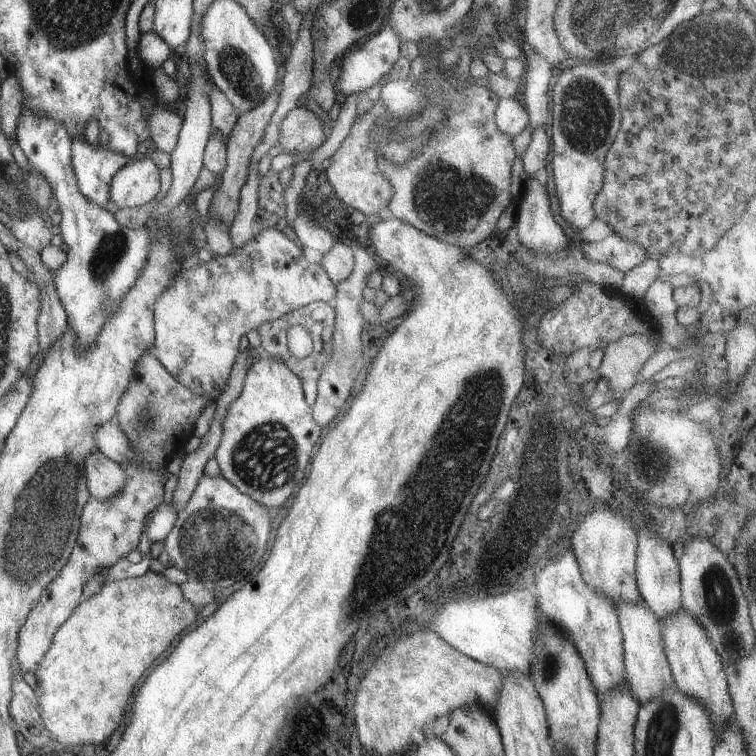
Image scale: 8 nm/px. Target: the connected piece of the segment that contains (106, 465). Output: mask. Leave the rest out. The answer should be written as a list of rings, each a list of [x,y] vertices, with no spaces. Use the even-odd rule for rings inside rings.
[[[91,452],[85,460],[85,476],[89,493],[96,500],[110,500],[126,484],[125,467],[110,460],[102,452]]]

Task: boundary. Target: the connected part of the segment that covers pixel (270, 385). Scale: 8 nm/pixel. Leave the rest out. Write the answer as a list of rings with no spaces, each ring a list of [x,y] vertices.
[[[262,355],[246,373],[242,392],[222,420],[222,438],[214,454],[221,475],[240,492],[270,508],[282,507],[302,482],[322,428],[314,422],[302,380],[284,362]]]

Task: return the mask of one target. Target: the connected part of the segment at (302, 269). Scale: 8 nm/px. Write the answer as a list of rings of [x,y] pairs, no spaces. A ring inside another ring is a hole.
[[[265,228],[261,230],[257,236],[250,239],[250,242],[246,242],[244,246],[234,247],[234,250],[226,256],[213,256],[208,262],[201,262],[195,268],[186,270],[180,268],[180,272],[172,278],[170,286],[156,298],[156,304],[154,304],[154,346],[153,352],[157,359],[162,363],[162,366],[178,379],[184,386],[190,388],[191,391],[201,392],[202,398],[210,398],[210,402],[215,401],[222,392],[224,392],[224,386],[227,384],[231,375],[231,370],[239,353],[240,338],[244,334],[248,334],[251,330],[257,330],[258,326],[264,324],[264,322],[270,322],[288,314],[290,310],[295,308],[302,308],[314,301],[329,301],[333,303],[337,293],[337,286],[330,280],[330,277],[326,274],[324,267],[320,264],[310,263],[304,257],[302,253],[303,247],[295,239],[286,236],[284,232],[280,230],[274,230],[274,228]]]

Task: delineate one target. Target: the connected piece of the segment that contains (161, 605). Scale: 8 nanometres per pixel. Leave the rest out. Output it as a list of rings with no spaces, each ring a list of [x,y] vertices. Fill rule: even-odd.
[[[152,570],[139,577],[107,582],[98,594],[78,603],[70,618],[56,630],[50,648],[34,672],[38,710],[54,740],[66,746],[76,746],[100,744],[109,738],[122,720],[124,706],[128,704],[142,672],[146,672],[150,664],[170,647],[176,635],[182,634],[194,620],[196,610],[186,600],[181,586],[168,581],[162,573]]]

